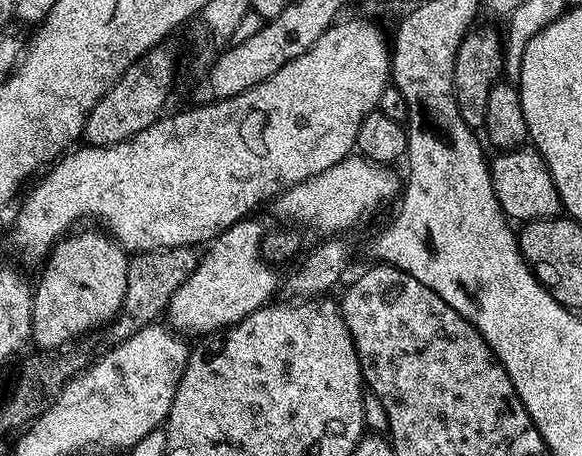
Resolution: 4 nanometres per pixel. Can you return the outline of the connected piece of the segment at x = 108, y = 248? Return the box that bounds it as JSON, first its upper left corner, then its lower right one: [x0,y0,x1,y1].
[31,228,130,350]

